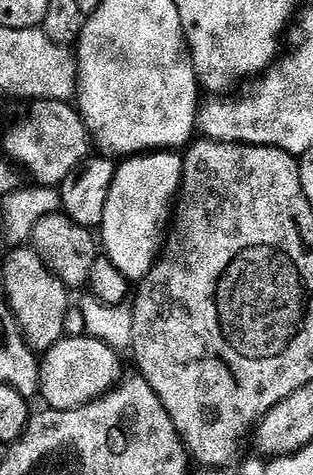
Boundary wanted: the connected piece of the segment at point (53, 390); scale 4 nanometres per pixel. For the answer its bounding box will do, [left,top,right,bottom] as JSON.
[39,334,121,411]

